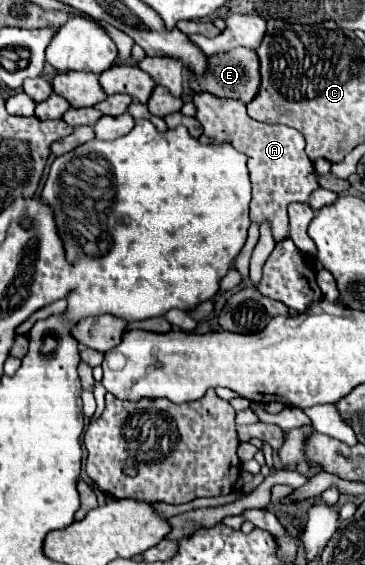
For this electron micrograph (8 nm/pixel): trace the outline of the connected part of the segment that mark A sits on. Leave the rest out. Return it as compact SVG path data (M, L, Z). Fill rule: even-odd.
M195 94L193 102L197 106L197 120L201 122L205 134L215 140L215 144L231 142L239 152L247 156L247 168L253 184L253 200L251 200L251 220L253 222L271 222L271 230L275 242L287 236L287 206L291 202L309 200L311 192L319 188L317 172L313 162L305 154L305 138L295 128L287 128L281 124L261 124L249 118L245 106L241 102L219 100L211 94Z

